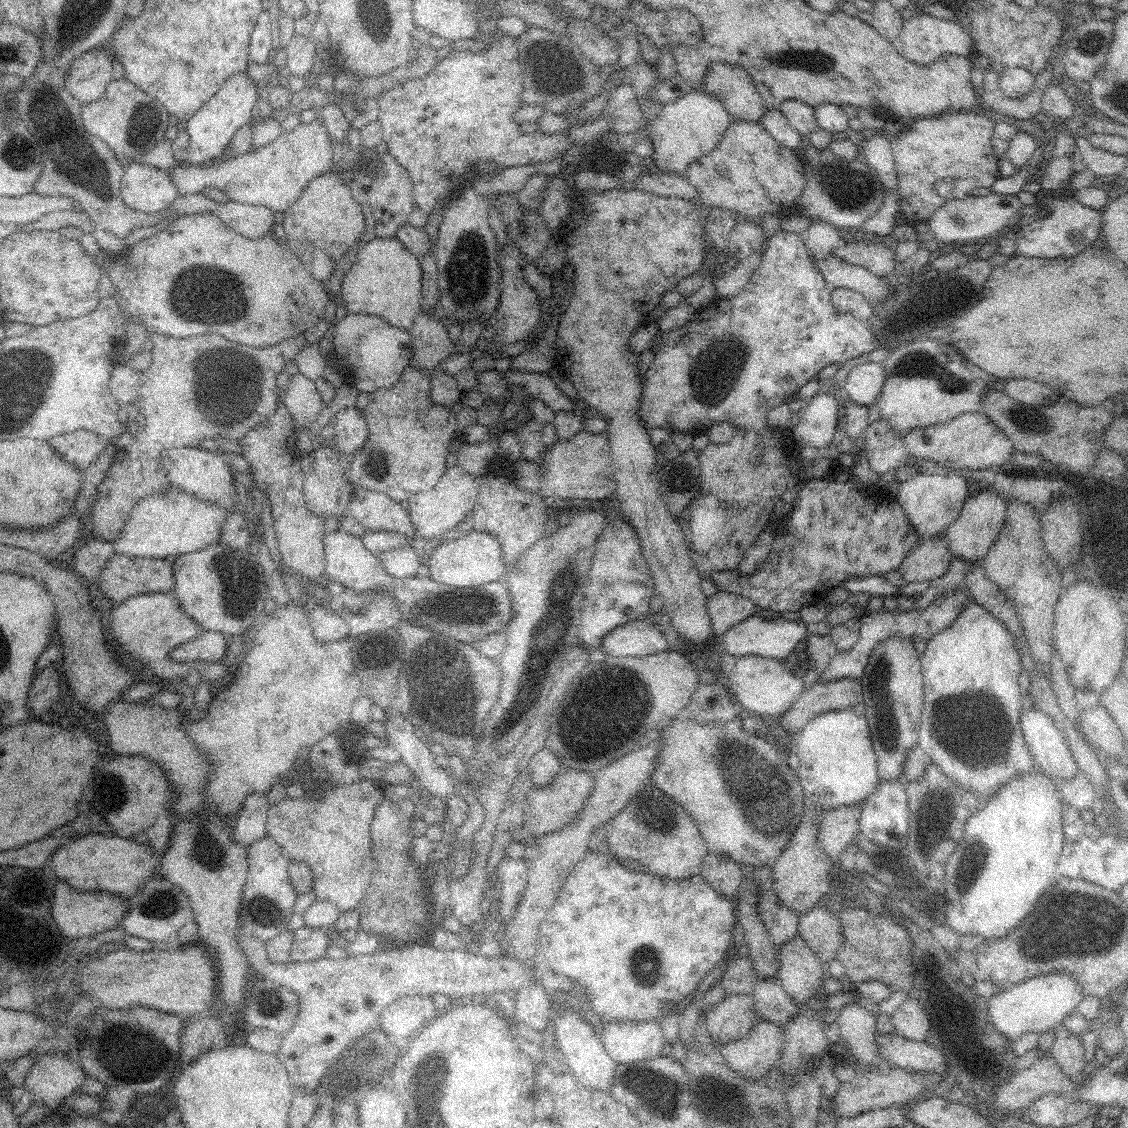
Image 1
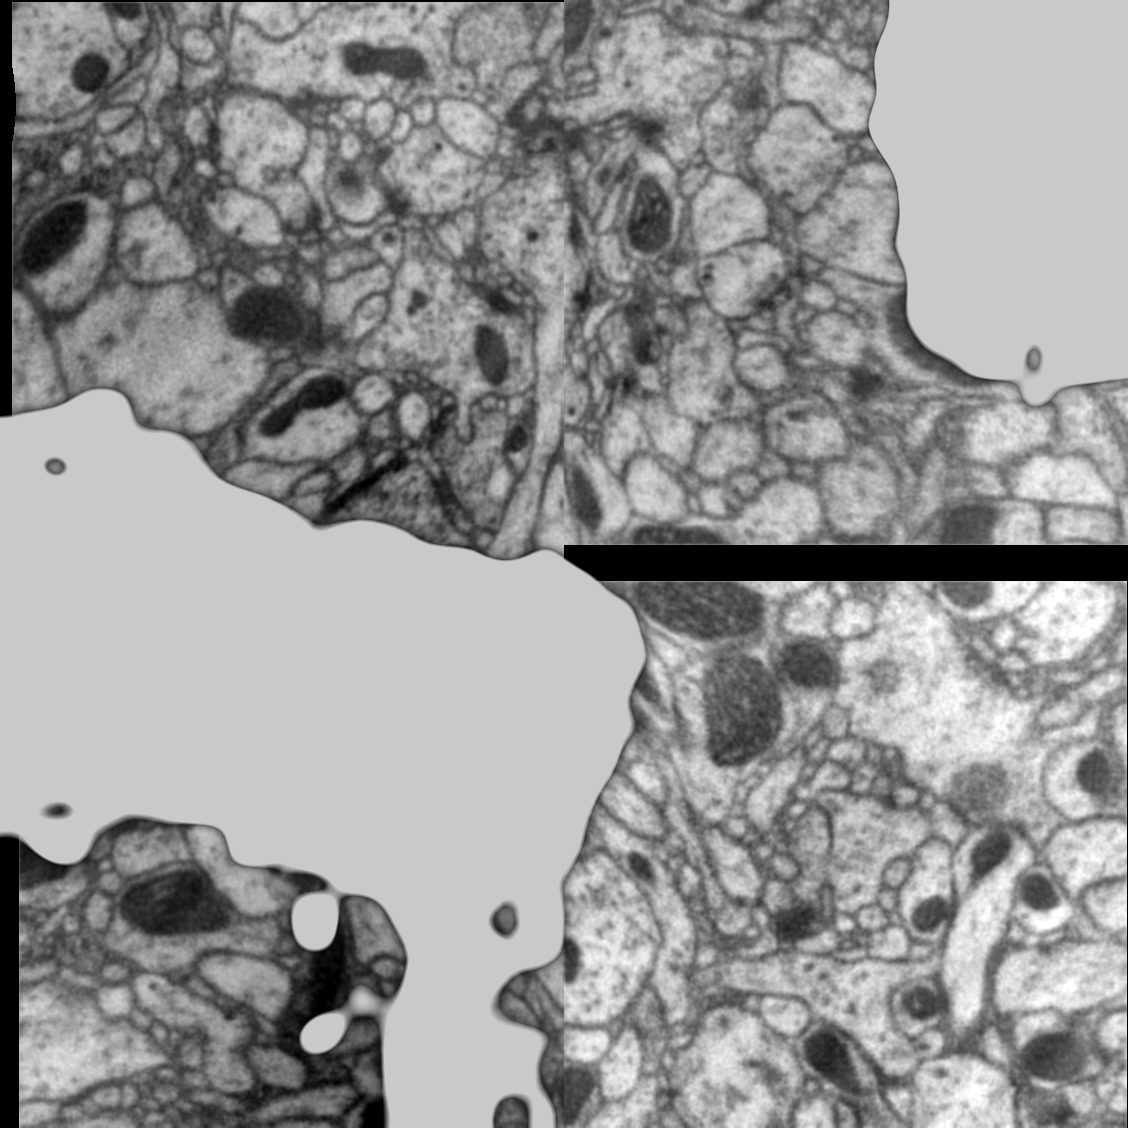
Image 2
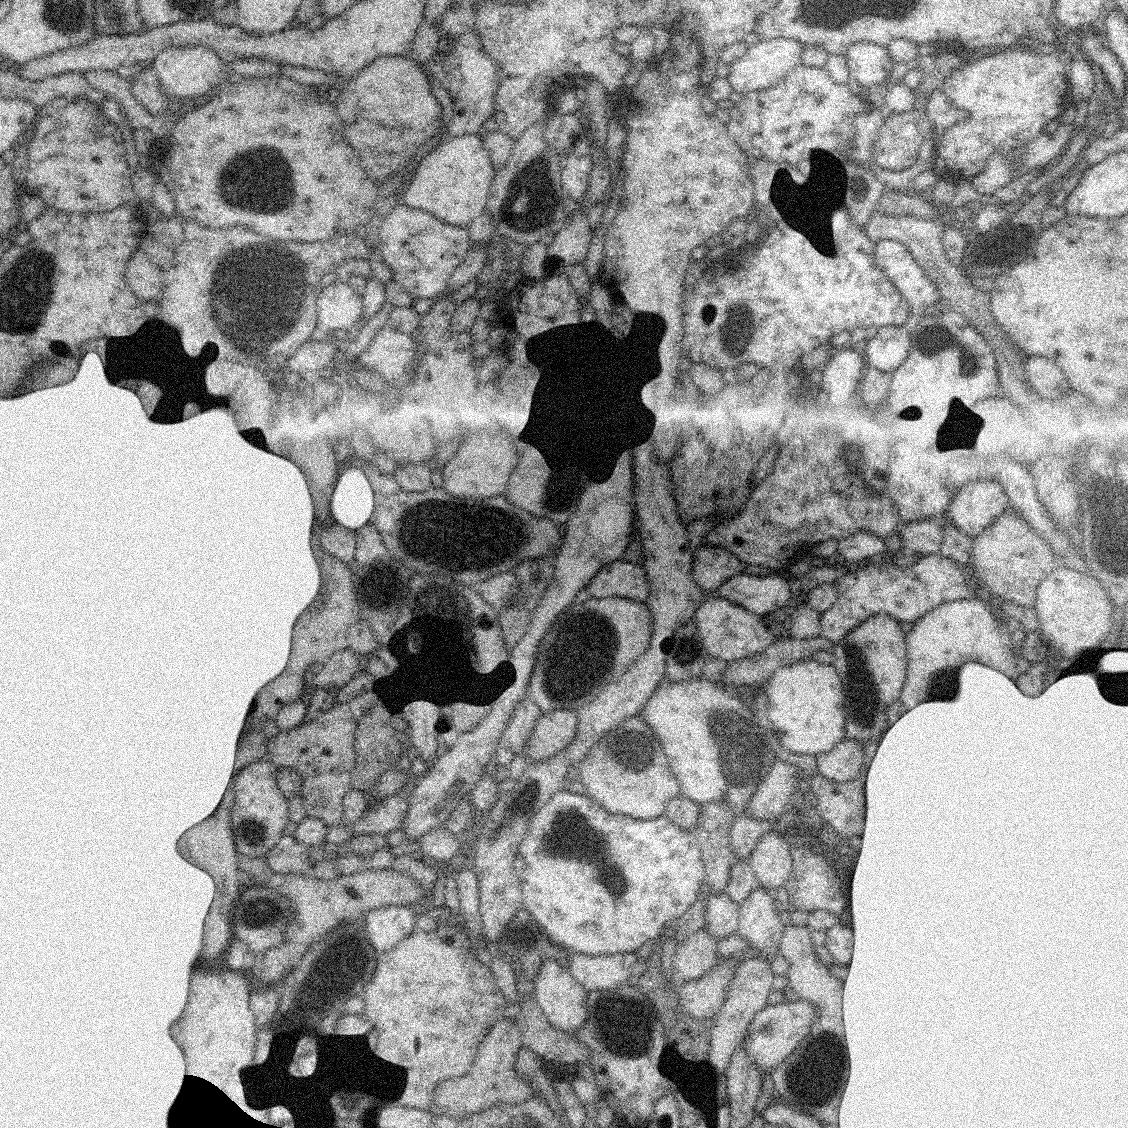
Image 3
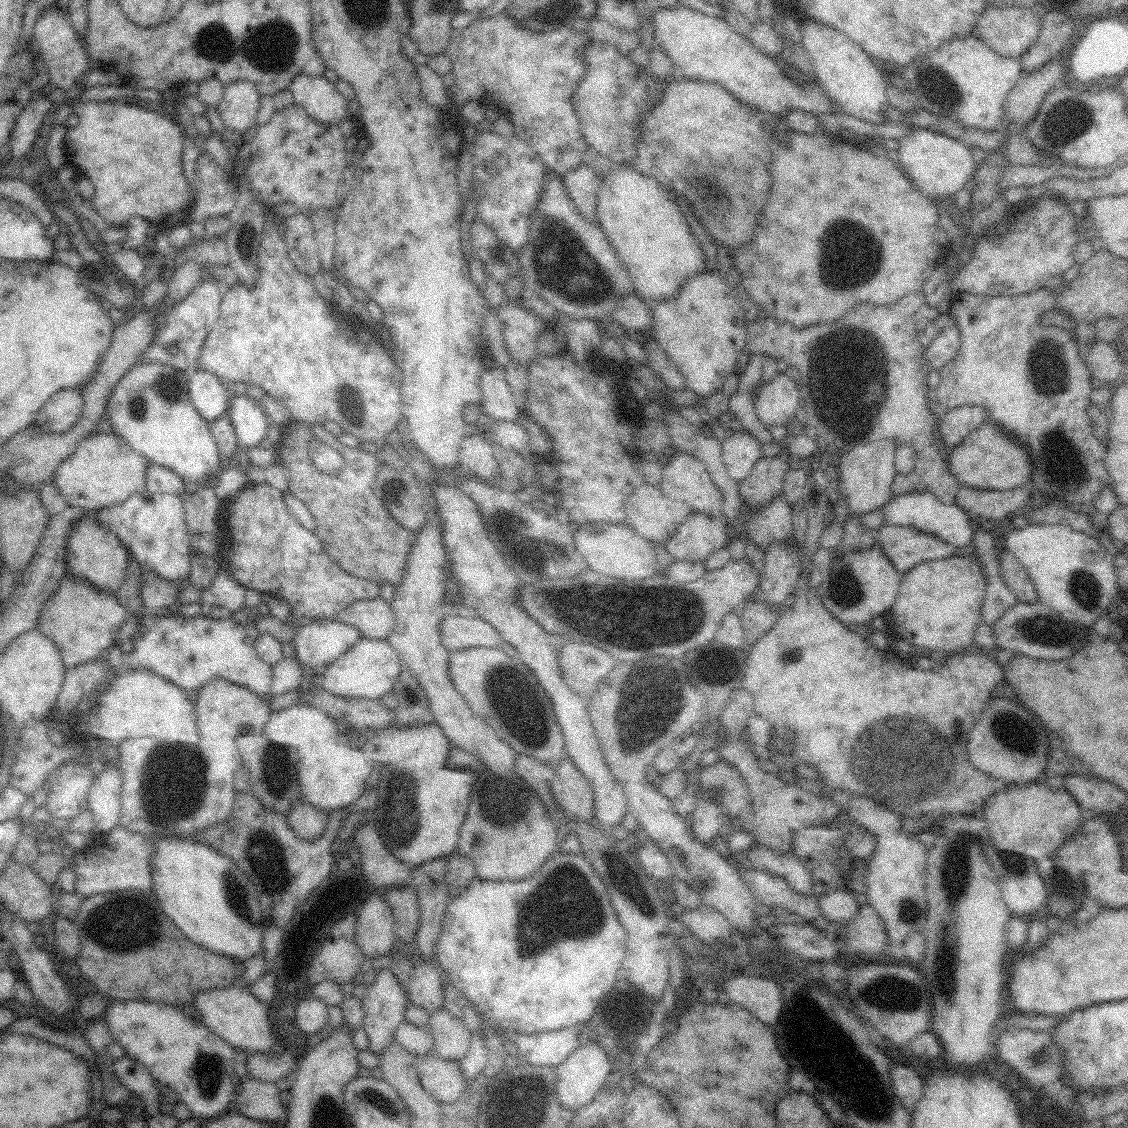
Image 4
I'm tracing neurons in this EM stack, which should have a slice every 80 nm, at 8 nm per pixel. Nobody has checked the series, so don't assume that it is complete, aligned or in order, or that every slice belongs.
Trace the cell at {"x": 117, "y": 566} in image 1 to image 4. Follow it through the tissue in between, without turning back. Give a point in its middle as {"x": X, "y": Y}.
{"x": 906, "y": 548}

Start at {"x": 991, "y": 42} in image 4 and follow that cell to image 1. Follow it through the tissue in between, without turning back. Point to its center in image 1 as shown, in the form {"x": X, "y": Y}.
{"x": 89, "y": 75}

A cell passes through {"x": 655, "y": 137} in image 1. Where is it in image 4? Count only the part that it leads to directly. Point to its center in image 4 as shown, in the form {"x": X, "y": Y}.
{"x": 320, "y": 100}

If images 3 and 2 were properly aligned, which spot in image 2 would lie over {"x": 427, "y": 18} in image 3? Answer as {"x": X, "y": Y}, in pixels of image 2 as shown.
{"x": 766, "y": 63}

